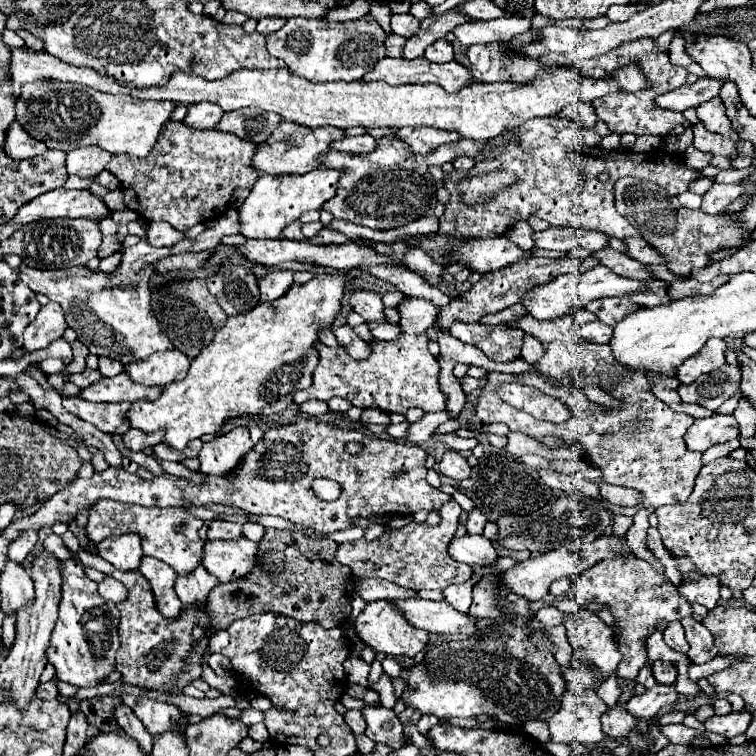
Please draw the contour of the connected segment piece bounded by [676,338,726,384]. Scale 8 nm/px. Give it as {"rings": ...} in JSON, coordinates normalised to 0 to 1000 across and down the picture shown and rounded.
{"rings":[[[947,447],[947,450],[937,450],[937,455],[931,455],[931,460],[921,468],[913,471],[897,489],[894,489],[894,500],[905,508],[918,505],[923,497],[929,495],[939,495],[950,487],[958,484],[958,466],[960,466],[960,455],[958,450]]]}

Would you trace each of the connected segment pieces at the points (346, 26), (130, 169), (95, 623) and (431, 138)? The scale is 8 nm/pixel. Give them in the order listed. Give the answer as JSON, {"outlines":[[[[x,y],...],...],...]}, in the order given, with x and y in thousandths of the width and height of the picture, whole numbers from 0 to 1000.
{"outlines":[[[[481,21],[463,29],[431,29],[426,24],[386,24],[368,42],[352,48],[354,69],[362,77],[378,82],[378,87],[413,108],[442,108],[476,106],[484,95],[492,93],[497,79],[508,77],[508,53],[511,45],[503,32]]],[[[222,159],[193,209],[151,204],[140,225],[159,238],[164,270],[190,291],[217,291],[243,307],[257,296],[288,288],[302,275],[307,251],[333,249],[344,228],[331,220],[339,190],[286,172],[257,172]]],[[[87,741],[82,746],[82,794],[74,831],[61,860],[63,876],[74,884],[74,897],[101,910],[130,907],[151,889],[151,865],[156,847],[156,807],[130,786],[130,772],[114,765],[106,741]]],[[[553,167],[553,169],[526,169],[524,177],[534,190],[540,190],[540,196],[548,204],[566,204],[574,196],[579,196],[582,190],[590,188],[603,188],[611,185],[608,180],[603,180],[603,175],[587,175],[579,169],[569,169],[569,167]]]]}

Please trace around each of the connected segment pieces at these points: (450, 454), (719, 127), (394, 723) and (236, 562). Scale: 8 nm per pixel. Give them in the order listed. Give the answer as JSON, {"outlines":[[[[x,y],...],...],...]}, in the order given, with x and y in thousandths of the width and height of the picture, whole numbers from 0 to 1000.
{"outlines":[[[[593,595],[587,603],[585,603],[585,611],[579,614],[579,622],[582,627],[598,632],[598,635],[614,635],[622,630],[622,616],[616,611],[616,606],[601,595]]],[[[947,127],[937,138],[926,138],[926,143],[921,143],[921,151],[923,151],[923,159],[934,167],[934,172],[955,177],[955,180],[968,183],[968,185],[976,185],[976,177],[968,172],[968,164],[966,164],[958,146],[960,143],[958,143],[955,130]]],[[[489,934],[489,937],[481,937],[479,944],[487,958],[484,974],[489,979],[495,979],[497,984],[511,984],[519,995],[537,984],[537,976],[532,971],[532,958],[521,944],[521,939],[513,939],[505,934],[497,934],[497,937]]],[[[323,709],[310,717],[275,714],[267,749],[291,770],[312,770],[333,757],[336,746],[341,743],[339,730],[341,720]]]]}

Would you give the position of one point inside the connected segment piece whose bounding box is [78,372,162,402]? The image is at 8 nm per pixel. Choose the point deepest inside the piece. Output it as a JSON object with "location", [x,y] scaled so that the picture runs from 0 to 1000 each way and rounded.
{"location":[156,515]}

